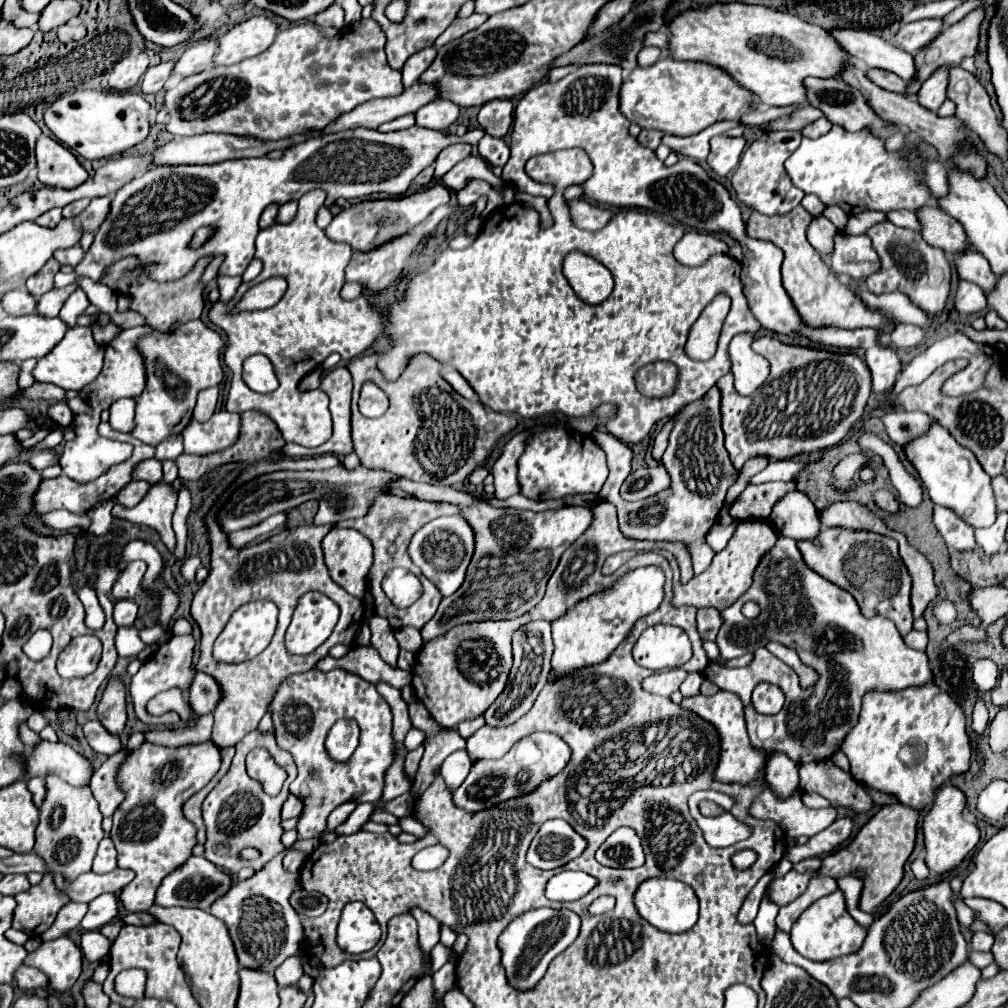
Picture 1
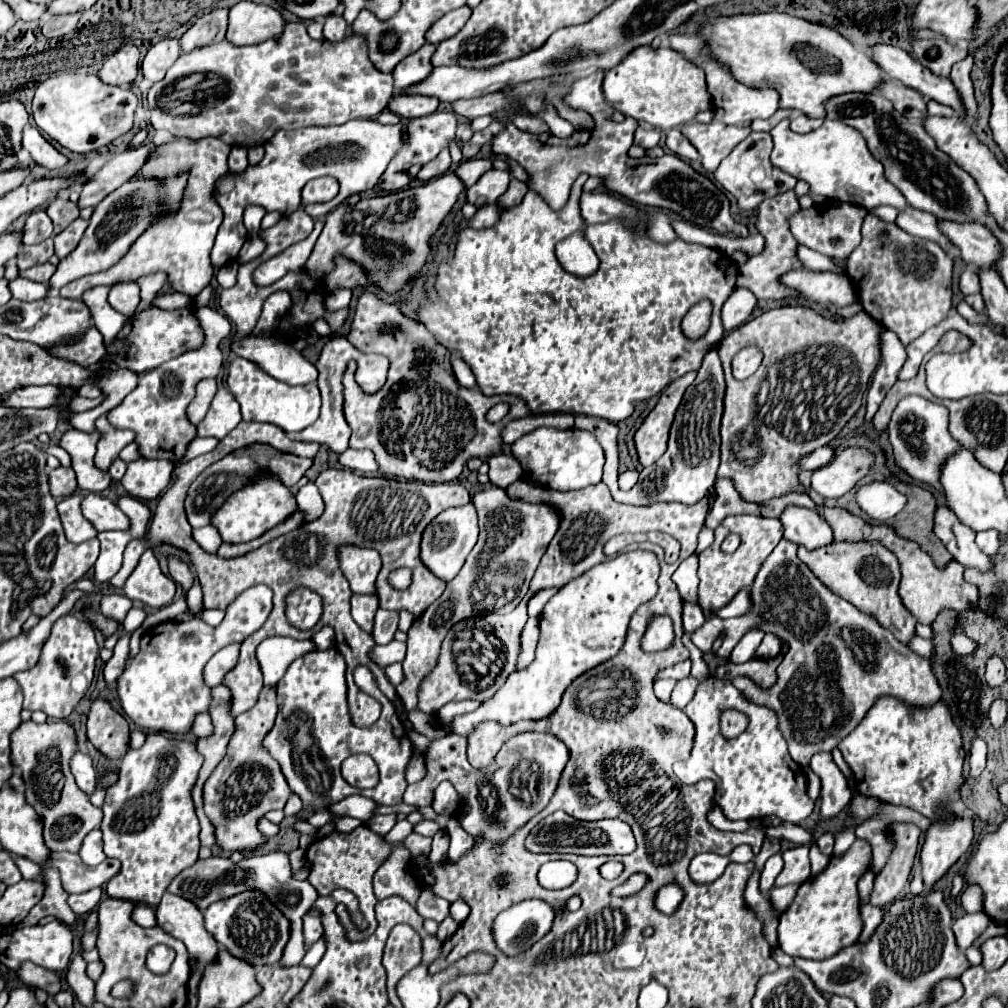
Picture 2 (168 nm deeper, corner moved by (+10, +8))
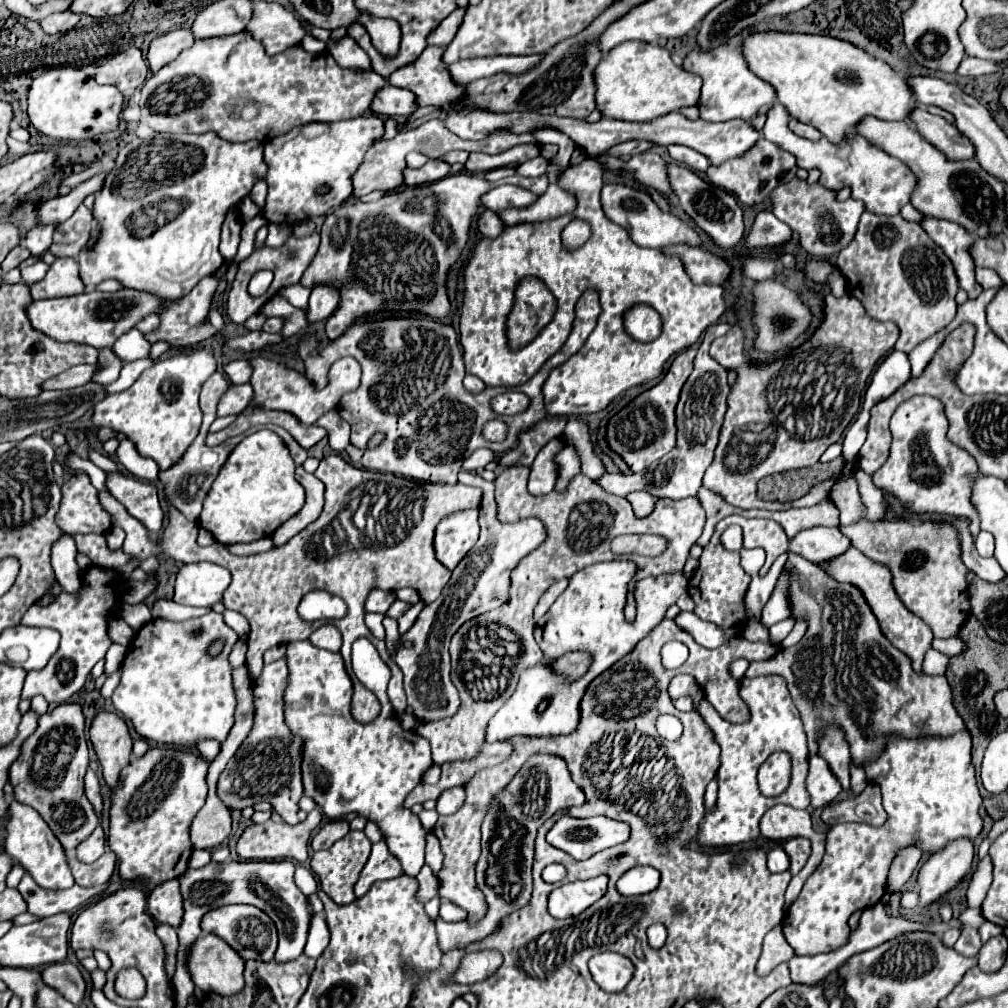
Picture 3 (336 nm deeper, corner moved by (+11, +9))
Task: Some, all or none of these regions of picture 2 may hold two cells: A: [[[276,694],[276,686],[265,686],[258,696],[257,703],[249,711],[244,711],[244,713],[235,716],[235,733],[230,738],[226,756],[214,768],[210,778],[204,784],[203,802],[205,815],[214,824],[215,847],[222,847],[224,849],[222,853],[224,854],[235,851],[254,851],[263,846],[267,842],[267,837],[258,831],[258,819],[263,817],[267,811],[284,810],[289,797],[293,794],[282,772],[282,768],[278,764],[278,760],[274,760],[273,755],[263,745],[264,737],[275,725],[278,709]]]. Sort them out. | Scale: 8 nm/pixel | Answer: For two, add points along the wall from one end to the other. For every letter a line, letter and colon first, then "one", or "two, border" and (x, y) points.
A: one

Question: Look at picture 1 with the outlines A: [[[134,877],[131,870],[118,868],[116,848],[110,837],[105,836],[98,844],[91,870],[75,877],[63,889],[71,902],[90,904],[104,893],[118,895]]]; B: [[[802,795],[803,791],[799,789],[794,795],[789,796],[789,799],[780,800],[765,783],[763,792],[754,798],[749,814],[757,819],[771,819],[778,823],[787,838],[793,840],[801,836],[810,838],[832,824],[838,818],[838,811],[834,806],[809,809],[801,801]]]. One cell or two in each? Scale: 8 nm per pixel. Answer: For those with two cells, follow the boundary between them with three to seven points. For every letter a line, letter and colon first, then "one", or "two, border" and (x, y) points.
A: two, border (116, 865), (111, 870), (103, 873), (90, 870)
B: one

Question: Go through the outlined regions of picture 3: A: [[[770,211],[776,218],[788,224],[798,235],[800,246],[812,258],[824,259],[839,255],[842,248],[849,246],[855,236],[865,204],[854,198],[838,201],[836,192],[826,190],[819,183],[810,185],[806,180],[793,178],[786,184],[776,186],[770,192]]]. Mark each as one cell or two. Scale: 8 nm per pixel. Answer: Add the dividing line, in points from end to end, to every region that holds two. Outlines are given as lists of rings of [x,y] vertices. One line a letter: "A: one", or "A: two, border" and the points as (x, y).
A: one

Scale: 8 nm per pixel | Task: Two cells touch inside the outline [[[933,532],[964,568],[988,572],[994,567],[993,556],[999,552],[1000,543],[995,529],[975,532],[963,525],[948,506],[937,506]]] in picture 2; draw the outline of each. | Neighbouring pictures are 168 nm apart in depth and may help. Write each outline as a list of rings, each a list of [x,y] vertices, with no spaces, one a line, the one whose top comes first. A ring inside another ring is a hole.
[[[937,506],[933,532],[944,543],[953,559],[964,568],[988,572],[994,567],[993,558],[982,553],[975,543],[977,532],[963,525],[948,506]]]
[[[995,529],[977,532],[975,543],[979,550],[982,550],[982,553],[993,558],[999,552],[999,533]]]

